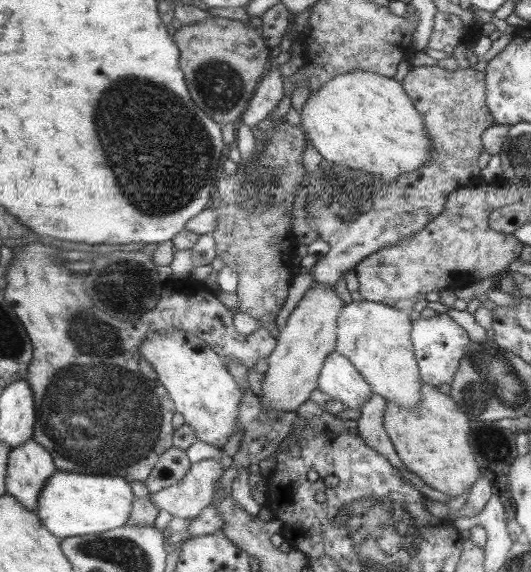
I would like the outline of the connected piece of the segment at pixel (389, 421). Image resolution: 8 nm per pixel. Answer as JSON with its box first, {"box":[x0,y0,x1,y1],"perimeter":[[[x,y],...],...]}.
{"box":[384,383,480,499],"perimeter":[[[427,383],[420,384],[420,402],[414,410],[402,410],[398,404],[386,401],[384,406],[384,425],[387,436],[394,446],[396,455],[408,471],[416,474],[426,485],[433,487],[452,499],[456,495],[464,495],[470,491],[476,478],[480,476],[480,469],[474,463],[472,449],[468,445],[468,417],[460,411],[458,404],[449,395],[442,394],[438,387]]]}

